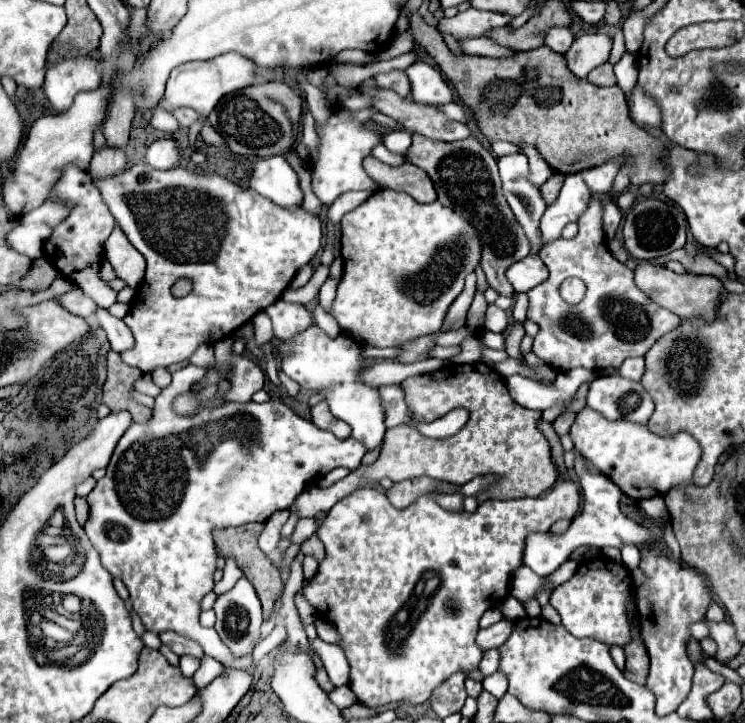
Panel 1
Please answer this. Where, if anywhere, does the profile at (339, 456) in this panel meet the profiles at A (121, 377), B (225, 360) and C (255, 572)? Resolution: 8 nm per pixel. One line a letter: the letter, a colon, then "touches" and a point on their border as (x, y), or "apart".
A: touches (145, 421)
B: touches (239, 401)
C: touches (231, 527)

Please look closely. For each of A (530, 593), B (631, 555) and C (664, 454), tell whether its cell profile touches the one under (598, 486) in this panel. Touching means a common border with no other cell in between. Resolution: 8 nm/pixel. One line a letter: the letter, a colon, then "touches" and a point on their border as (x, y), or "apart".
A: touches (533, 571)
B: touches (631, 543)
C: touches (613, 483)

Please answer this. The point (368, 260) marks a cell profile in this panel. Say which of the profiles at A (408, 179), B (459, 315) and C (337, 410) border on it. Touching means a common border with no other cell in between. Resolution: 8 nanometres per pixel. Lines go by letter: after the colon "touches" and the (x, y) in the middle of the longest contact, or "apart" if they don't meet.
A: touches (406, 193)
B: touches (458, 294)
C: touches (351, 337)

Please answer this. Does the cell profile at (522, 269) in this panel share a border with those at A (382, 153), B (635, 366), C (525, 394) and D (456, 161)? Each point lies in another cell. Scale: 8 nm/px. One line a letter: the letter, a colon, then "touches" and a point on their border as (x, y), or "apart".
A: apart
B: apart
C: apart
D: touches (508, 268)

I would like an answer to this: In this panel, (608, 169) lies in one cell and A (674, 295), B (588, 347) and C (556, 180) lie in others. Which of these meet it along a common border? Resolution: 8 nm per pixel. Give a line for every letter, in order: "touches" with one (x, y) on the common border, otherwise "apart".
A: apart
B: touches (599, 191)
C: apart

